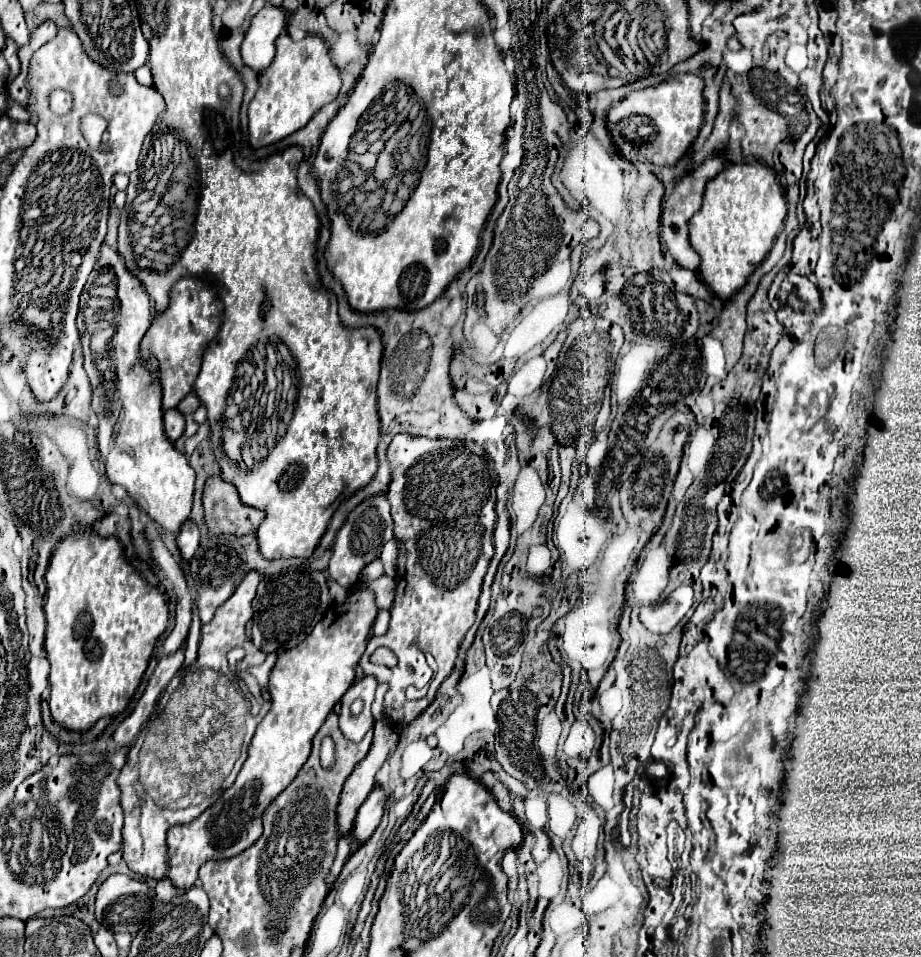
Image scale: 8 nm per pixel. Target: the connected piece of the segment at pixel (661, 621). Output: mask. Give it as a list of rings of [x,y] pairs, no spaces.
[[[679,586],[663,602],[641,608],[641,622],[655,634],[669,634],[693,606],[693,588]]]

